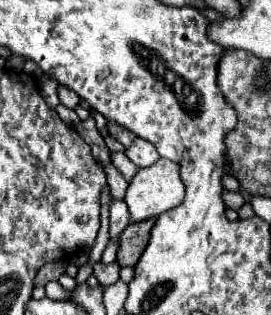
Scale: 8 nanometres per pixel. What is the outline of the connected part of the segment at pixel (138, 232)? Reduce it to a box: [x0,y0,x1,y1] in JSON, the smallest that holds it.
[117,220,155,266]

